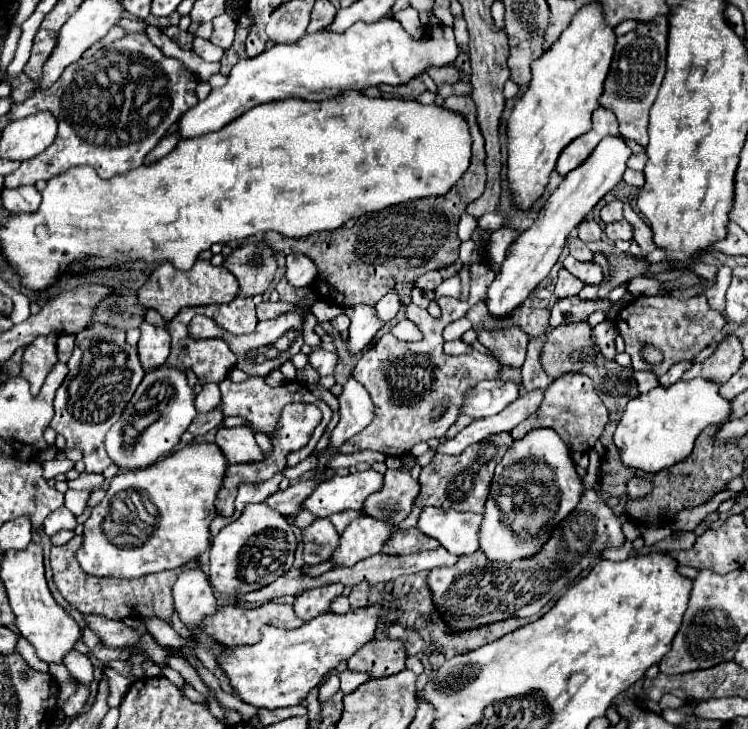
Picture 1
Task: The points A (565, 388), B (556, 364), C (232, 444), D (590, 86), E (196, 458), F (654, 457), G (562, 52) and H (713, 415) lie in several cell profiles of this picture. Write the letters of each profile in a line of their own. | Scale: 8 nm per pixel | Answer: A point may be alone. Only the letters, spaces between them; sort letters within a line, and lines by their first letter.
A
B
C
D G
E
F H

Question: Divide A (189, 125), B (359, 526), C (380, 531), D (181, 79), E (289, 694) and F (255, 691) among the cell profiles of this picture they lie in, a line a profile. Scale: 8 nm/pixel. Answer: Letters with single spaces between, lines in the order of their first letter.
A
B C
D
E F

